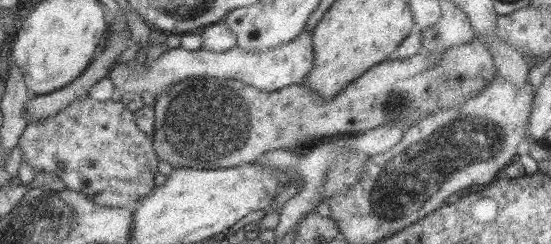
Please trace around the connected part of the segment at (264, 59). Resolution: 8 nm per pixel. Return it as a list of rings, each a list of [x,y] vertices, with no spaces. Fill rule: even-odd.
[[[304,30],[291,42],[262,51],[244,51],[240,49],[241,47],[234,46],[226,52],[215,53],[203,47],[198,50],[186,50],[178,46],[167,49],[153,63],[146,61],[145,55],[139,53],[134,57],[134,61],[114,67],[110,77],[115,87],[120,88],[123,93],[135,92],[141,95],[149,92],[154,97],[173,83],[189,77],[202,76],[235,79],[260,91],[278,91],[283,87],[302,83],[302,79],[312,72],[314,68],[312,32],[313,30]]]

